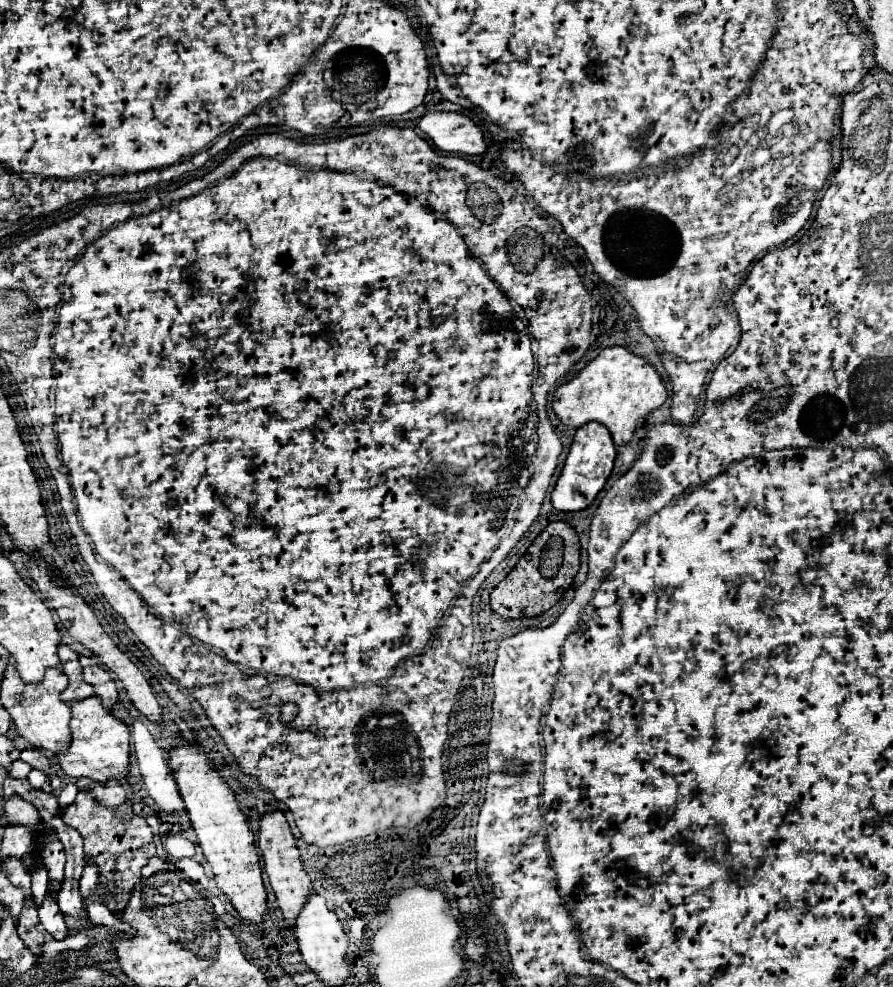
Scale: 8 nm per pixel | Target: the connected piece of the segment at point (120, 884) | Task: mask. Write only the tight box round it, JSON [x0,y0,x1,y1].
[58,791,156,911]

